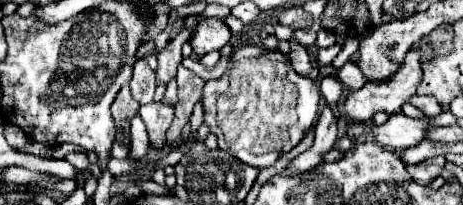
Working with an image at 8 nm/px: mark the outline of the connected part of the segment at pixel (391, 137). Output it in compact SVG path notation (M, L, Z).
M394 113L384 125L374 125L372 133L382 147L402 151L406 147L418 145L422 139L428 137L432 129L430 117L408 117L404 113Z

